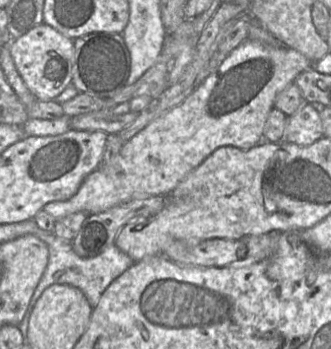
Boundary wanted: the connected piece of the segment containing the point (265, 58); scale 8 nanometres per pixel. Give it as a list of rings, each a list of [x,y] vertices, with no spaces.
[[[245,40],[227,55],[218,69],[183,103],[131,137],[109,164],[99,166],[87,175],[71,198],[47,203],[42,209],[58,220],[76,212],[94,215],[133,199],[168,194],[217,148],[234,146],[248,150],[264,141],[266,121],[274,108],[276,97],[312,66],[306,56],[285,45],[269,46],[254,40]]]

